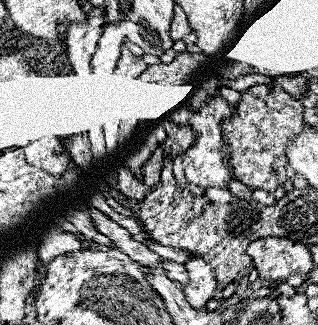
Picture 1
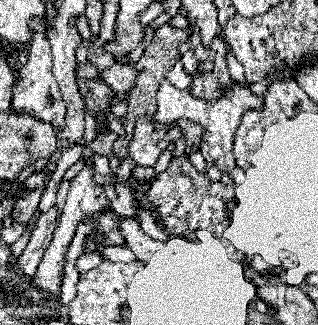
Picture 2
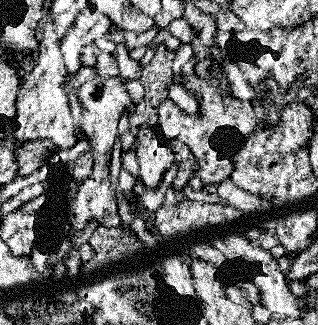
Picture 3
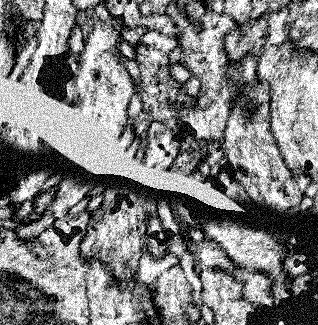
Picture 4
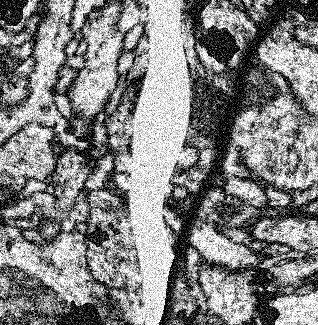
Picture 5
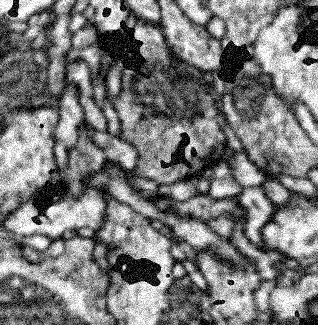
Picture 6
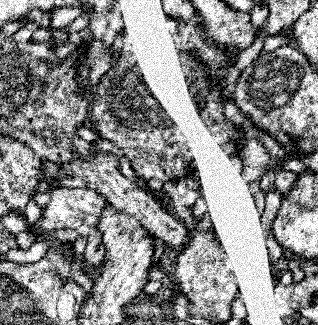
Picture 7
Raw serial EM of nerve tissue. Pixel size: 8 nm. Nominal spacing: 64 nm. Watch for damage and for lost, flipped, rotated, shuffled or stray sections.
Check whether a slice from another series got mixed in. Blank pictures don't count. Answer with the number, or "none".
none

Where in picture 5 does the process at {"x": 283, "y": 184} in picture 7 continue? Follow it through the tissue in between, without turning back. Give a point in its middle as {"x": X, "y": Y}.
{"x": 279, "y": 200}

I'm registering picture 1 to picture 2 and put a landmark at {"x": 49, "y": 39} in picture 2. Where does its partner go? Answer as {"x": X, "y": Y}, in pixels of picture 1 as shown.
{"x": 69, "y": 26}

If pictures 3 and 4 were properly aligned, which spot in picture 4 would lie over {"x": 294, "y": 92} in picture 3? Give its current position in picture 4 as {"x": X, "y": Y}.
{"x": 269, "y": 75}

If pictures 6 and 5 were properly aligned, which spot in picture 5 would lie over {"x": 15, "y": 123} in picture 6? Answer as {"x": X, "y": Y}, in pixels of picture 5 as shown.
{"x": 10, "y": 137}

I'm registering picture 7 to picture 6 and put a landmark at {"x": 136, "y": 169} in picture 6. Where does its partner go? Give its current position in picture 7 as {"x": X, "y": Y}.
{"x": 127, "y": 168}

